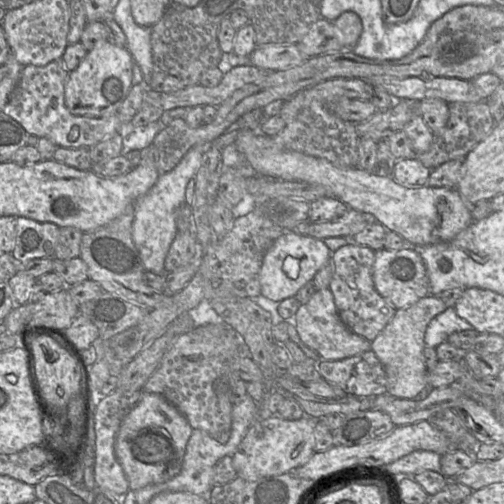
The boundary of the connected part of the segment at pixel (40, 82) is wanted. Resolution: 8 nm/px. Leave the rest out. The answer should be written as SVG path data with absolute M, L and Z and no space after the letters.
M56 59L44 66L24 66L18 84L13 90L10 99L3 108L3 113L17 121L30 135L47 138L57 147L75 148L90 147L110 136L124 131L117 113L100 118L73 115L65 105L65 83L69 71L64 67L62 59Z

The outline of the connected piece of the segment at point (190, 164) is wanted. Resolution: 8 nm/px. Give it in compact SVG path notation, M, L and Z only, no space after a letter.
M197 145L192 147L171 171L161 173L155 185L134 203L133 240L145 271L159 275L165 273L165 258L178 233L175 211L186 204L186 186L200 169L202 156L207 146Z

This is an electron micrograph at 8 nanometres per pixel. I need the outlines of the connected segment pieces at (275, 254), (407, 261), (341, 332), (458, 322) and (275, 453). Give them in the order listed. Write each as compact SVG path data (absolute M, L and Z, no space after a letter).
M283 232L266 252L259 274L261 295L273 300L283 301L294 297L315 274L331 260L331 251L322 240L291 232Z
M415 248L405 250L378 250L375 252L373 281L377 292L395 309L408 307L430 294L426 266Z
M329 288L316 291L307 303L301 304L294 315L294 322L301 341L327 360L341 360L371 350L370 341L351 331L342 322L334 302L334 296Z
M447 307L429 322L424 336L425 345L436 348L452 333L467 330L473 330L473 326L459 317L454 307Z
M278 415L257 419L249 428L232 457L239 478L254 481L259 478L289 473L304 465L315 453L316 419L304 415L298 420L286 420Z

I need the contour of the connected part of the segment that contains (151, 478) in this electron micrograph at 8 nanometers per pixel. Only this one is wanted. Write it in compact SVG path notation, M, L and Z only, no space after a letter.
M143 391L139 401L124 417L114 444L115 456L129 482L129 489L138 490L148 485L161 484L179 474L192 431L186 417L163 396Z

